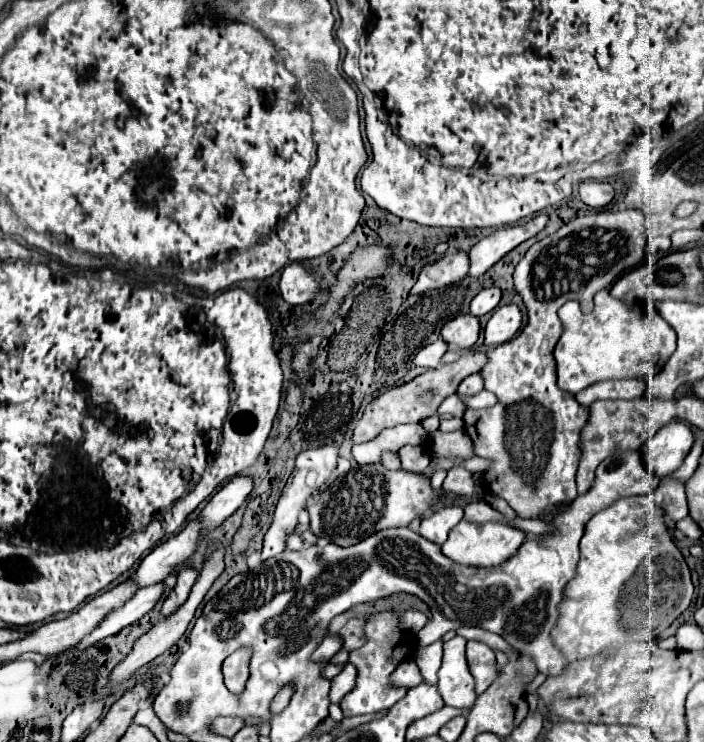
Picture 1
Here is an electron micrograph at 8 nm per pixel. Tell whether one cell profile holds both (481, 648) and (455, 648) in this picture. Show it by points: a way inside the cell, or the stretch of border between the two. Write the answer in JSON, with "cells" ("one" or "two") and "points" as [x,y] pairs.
{"cells":"two","points":[[468,641],[466,645],[467,664],[470,673],[474,676],[475,679],[475,692],[477,693],[477,696]]}

